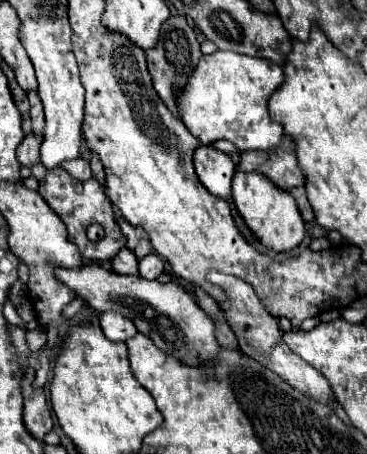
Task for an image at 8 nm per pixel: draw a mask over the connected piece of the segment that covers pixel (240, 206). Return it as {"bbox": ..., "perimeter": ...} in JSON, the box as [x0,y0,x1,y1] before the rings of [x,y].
{"bbox":[232,173,304,253],"perimeter":[[[236,173],[232,179],[232,199],[248,229],[268,249],[276,253],[286,253],[302,243],[304,221],[298,213],[296,201],[288,193],[278,191],[278,187],[274,187],[274,183],[270,183],[266,177],[258,173]]]}

